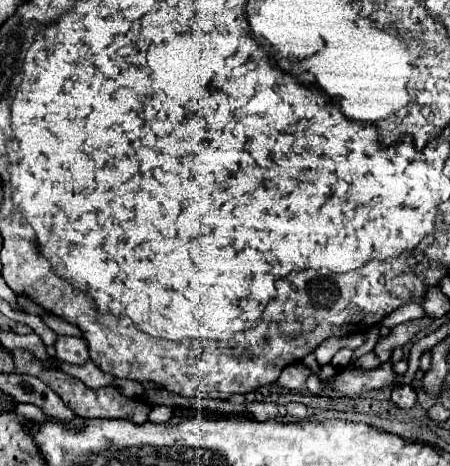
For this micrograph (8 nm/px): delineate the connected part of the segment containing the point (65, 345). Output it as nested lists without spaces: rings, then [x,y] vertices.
[[[58,336],[56,340],[56,358],[68,364],[84,364],[88,360],[88,346],[84,338]]]

